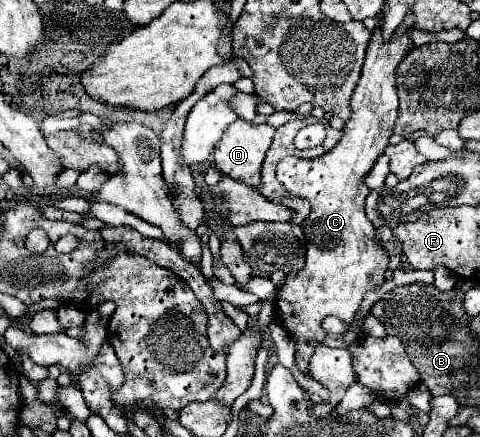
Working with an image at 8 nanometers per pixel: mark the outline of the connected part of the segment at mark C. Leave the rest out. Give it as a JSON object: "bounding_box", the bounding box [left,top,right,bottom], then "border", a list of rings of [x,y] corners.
{"bounding_box":[275,16,413,374],"border":[[[407,16],[403,20],[403,24],[399,26],[399,30],[395,32],[399,38],[389,40],[387,44],[381,40],[379,24],[373,30],[373,36],[371,36],[369,48],[367,48],[367,56],[365,56],[365,64],[363,64],[363,72],[361,72],[357,88],[351,96],[353,114],[347,120],[345,130],[343,130],[343,138],[337,142],[337,146],[333,150],[329,150],[327,154],[319,156],[319,158],[307,160],[307,158],[287,156],[277,164],[277,180],[293,196],[301,196],[301,198],[311,202],[311,214],[303,222],[303,232],[305,232],[305,240],[307,240],[305,268],[299,270],[293,276],[289,274],[283,282],[283,286],[279,288],[279,292],[275,294],[275,298],[277,298],[277,302],[275,302],[275,320],[281,322],[281,326],[287,330],[287,334],[291,334],[291,340],[295,342],[295,366],[303,374],[307,374],[309,360],[311,360],[315,348],[319,344],[323,344],[323,340],[327,336],[327,332],[321,326],[323,318],[325,316],[337,316],[341,322],[353,324],[355,314],[359,312],[365,294],[371,292],[371,290],[377,290],[385,282],[383,274],[387,270],[389,256],[375,242],[375,228],[365,216],[365,196],[369,194],[369,188],[363,188],[361,178],[371,170],[375,160],[383,154],[383,148],[389,144],[389,138],[393,134],[393,124],[395,124],[397,106],[399,106],[397,90],[395,90],[395,68],[403,60],[403,54],[407,54],[413,48],[411,40],[405,36],[405,30],[409,30],[411,24],[413,24],[413,16]]]}

